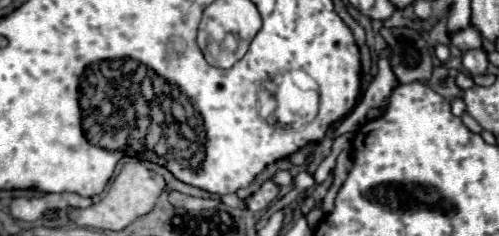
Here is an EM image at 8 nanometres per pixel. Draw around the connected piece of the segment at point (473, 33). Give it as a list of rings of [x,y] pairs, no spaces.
[[[470,25],[466,29],[460,29],[460,31],[454,31],[454,33],[448,33],[448,37],[450,37],[450,43],[456,45],[460,51],[482,47],[480,31],[474,25]]]

